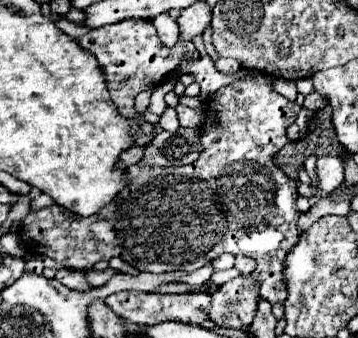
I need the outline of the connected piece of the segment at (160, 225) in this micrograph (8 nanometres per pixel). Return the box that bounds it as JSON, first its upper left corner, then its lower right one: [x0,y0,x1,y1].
[20,70,300,304]

